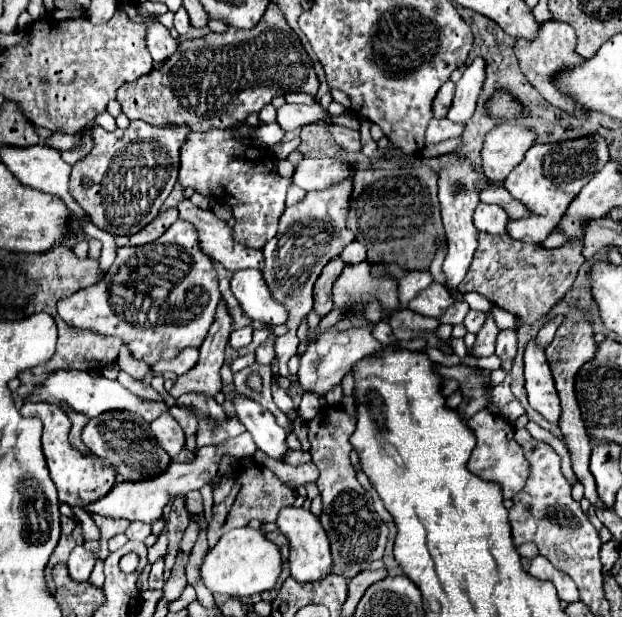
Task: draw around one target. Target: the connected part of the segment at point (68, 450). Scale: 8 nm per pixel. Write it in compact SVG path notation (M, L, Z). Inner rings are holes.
M26 402L20 408L22 416L34 416L40 418L44 424L44 434L42 434L42 448L44 448L44 456L48 462L48 470L50 470L50 478L58 488L58 498L60 502L68 504L68 506L88 506L92 502L96 502L98 498L102 498L104 494L108 494L108 490L114 486L114 482L118 482L118 474L116 468L106 462L106 464L96 464L92 462L88 456L80 454L70 442L68 442L68 434L70 434L70 418L64 410L60 410L54 404L44 404L44 402Z

